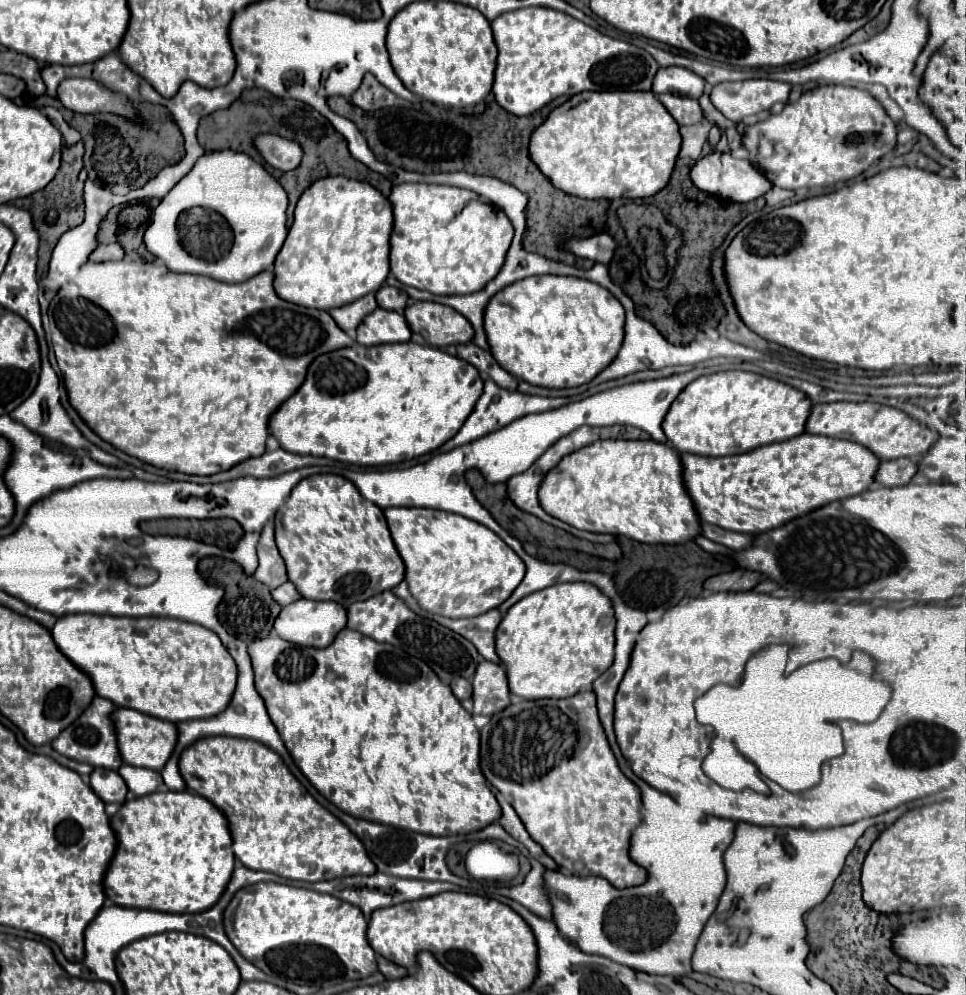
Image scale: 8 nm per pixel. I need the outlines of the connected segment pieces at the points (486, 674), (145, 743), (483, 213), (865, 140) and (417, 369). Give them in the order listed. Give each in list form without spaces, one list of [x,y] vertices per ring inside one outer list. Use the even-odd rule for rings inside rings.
[[[481,661],[473,675],[473,713],[493,715],[509,705],[505,669],[491,661]]]
[[[117,707],[117,711],[111,713],[111,721],[115,725],[115,735],[117,735],[117,747],[121,761],[133,767],[147,767],[147,769],[157,769],[161,771],[165,761],[169,759],[173,745],[177,741],[177,727],[171,721],[161,721],[157,717],[149,717],[145,713],[139,713],[135,709],[127,707]]]
[[[427,183],[393,185],[389,203],[393,207],[391,273],[403,285],[435,295],[465,295],[483,289],[499,273],[513,239],[513,225],[497,205],[469,189]]]
[[[815,87],[805,91],[795,103],[787,103],[781,113],[771,113],[765,121],[745,127],[741,145],[749,151],[749,161],[781,189],[835,185],[861,175],[869,165],[891,153],[897,143],[897,129],[881,103],[867,91],[855,87]]]
[[[407,341],[365,347],[353,343],[311,361],[301,387],[271,413],[269,433],[289,453],[327,457],[359,467],[387,465],[425,455],[449,441],[461,429],[461,421],[469,417],[469,409],[481,395],[481,385],[473,365],[429,345]]]

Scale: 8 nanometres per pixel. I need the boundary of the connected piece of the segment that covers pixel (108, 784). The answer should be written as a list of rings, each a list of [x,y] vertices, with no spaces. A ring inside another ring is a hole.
[[[97,767],[91,773],[91,789],[105,803],[121,805],[125,801],[125,795],[127,795],[125,781],[121,781],[121,775],[117,771],[113,771],[113,769]]]

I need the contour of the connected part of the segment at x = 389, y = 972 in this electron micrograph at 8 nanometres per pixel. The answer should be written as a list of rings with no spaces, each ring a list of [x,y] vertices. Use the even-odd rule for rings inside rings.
[[[377,955],[377,965],[379,965],[379,971],[385,975],[385,979],[399,979],[399,977],[405,977],[407,971],[391,961],[387,961],[385,957]]]

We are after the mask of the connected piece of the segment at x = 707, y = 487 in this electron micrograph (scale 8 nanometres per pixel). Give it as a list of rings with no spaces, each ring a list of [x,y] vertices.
[[[801,433],[793,439],[769,443],[749,453],[729,457],[703,457],[681,453],[683,485],[687,489],[687,495],[693,499],[693,507],[699,519],[703,523],[749,535],[781,527],[791,519],[819,509],[831,501],[867,491],[873,483],[873,473],[877,471],[879,463],[879,457],[873,457],[873,453],[869,453],[869,449],[861,449],[861,445],[853,445],[851,441],[833,441],[833,437],[813,437],[809,433]]]

